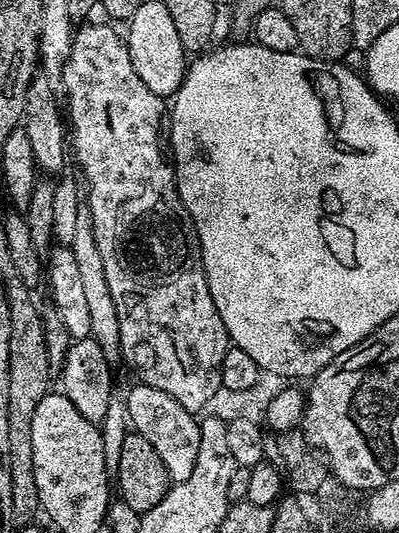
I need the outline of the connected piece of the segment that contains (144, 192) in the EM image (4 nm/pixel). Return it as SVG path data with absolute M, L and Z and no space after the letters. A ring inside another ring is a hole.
M84 24L75 31L70 48L70 56L64 65L64 94L66 102L66 122L70 127L70 150L76 153L76 162L88 181L86 204L90 208L90 220L94 228L94 240L98 243L98 253L102 256L102 268L106 268L106 284L110 284L110 296L114 296L114 308L118 308L118 330L120 332L120 354L123 361L132 365L139 381L145 386L153 386L166 396L178 400L182 408L193 412L200 409L215 396L221 393L220 377L222 376L222 360L226 356L230 339L222 324L222 316L218 316L218 308L214 308L214 300L210 296L210 288L206 284L204 265L200 255L200 238L187 208L182 204L176 187L176 168L172 164L169 151L166 149L166 102L159 98L134 72L134 64L130 64L130 52L125 39L120 38L108 26L88 26Z

